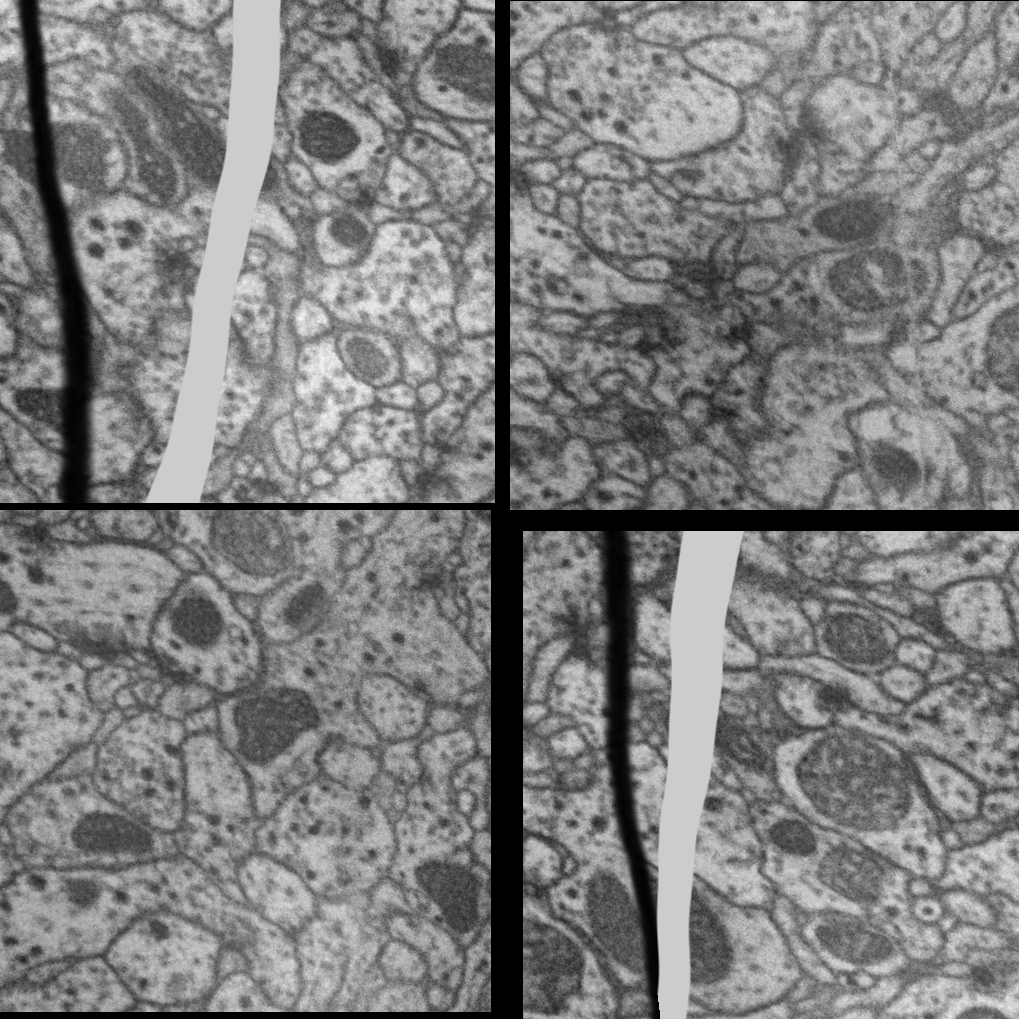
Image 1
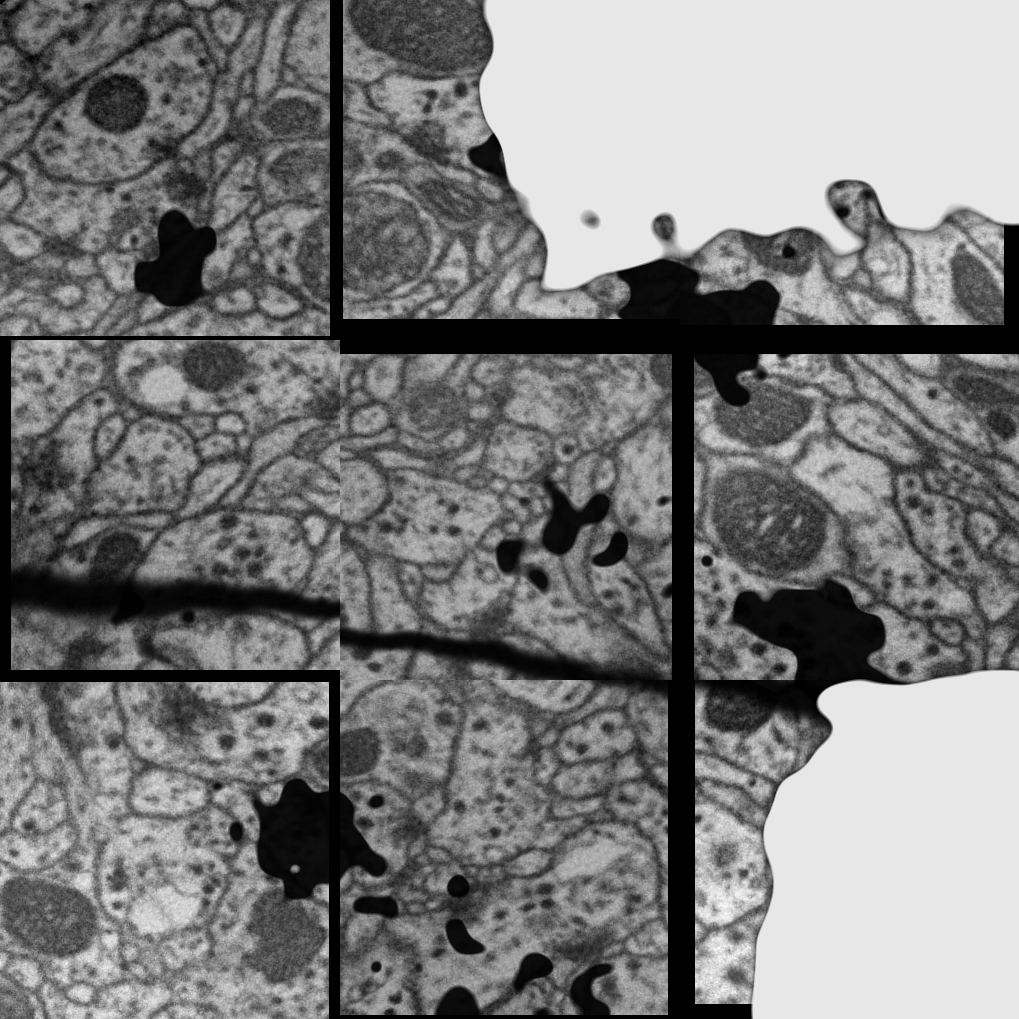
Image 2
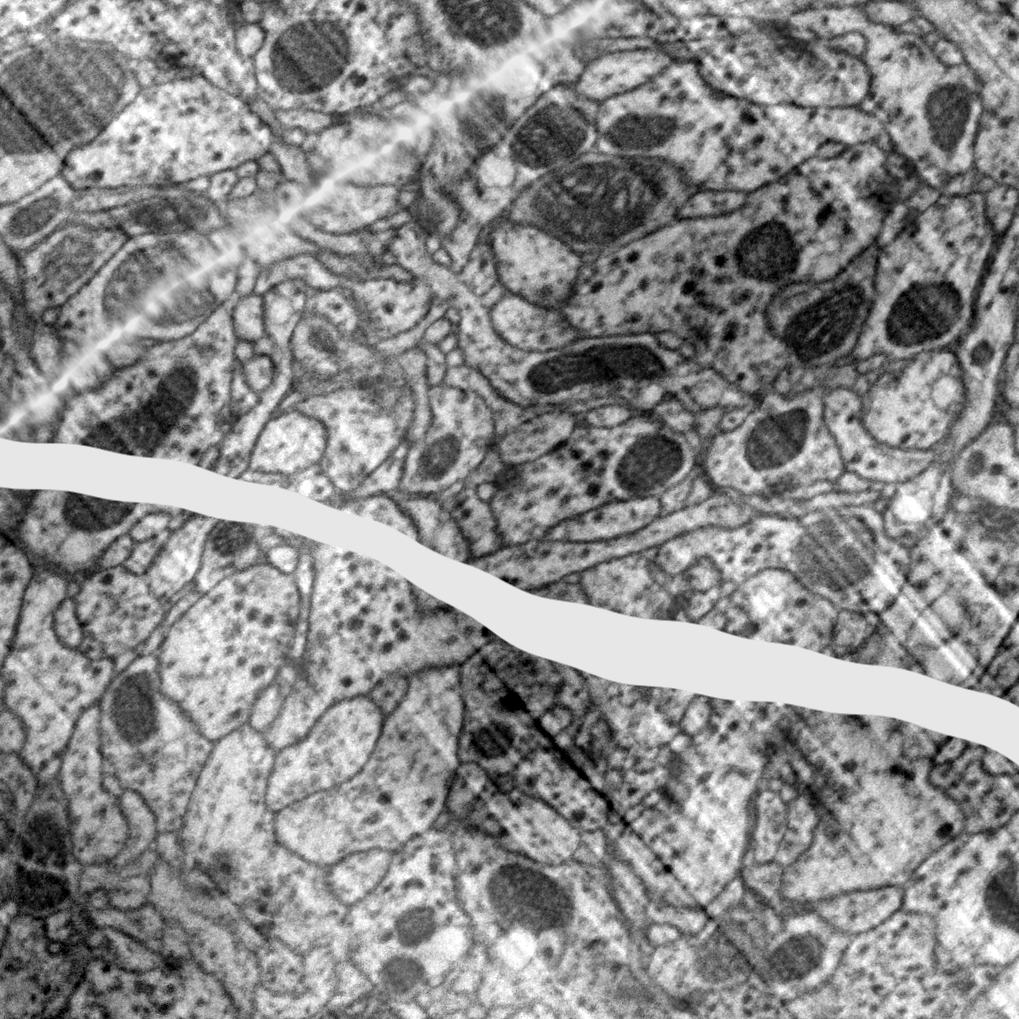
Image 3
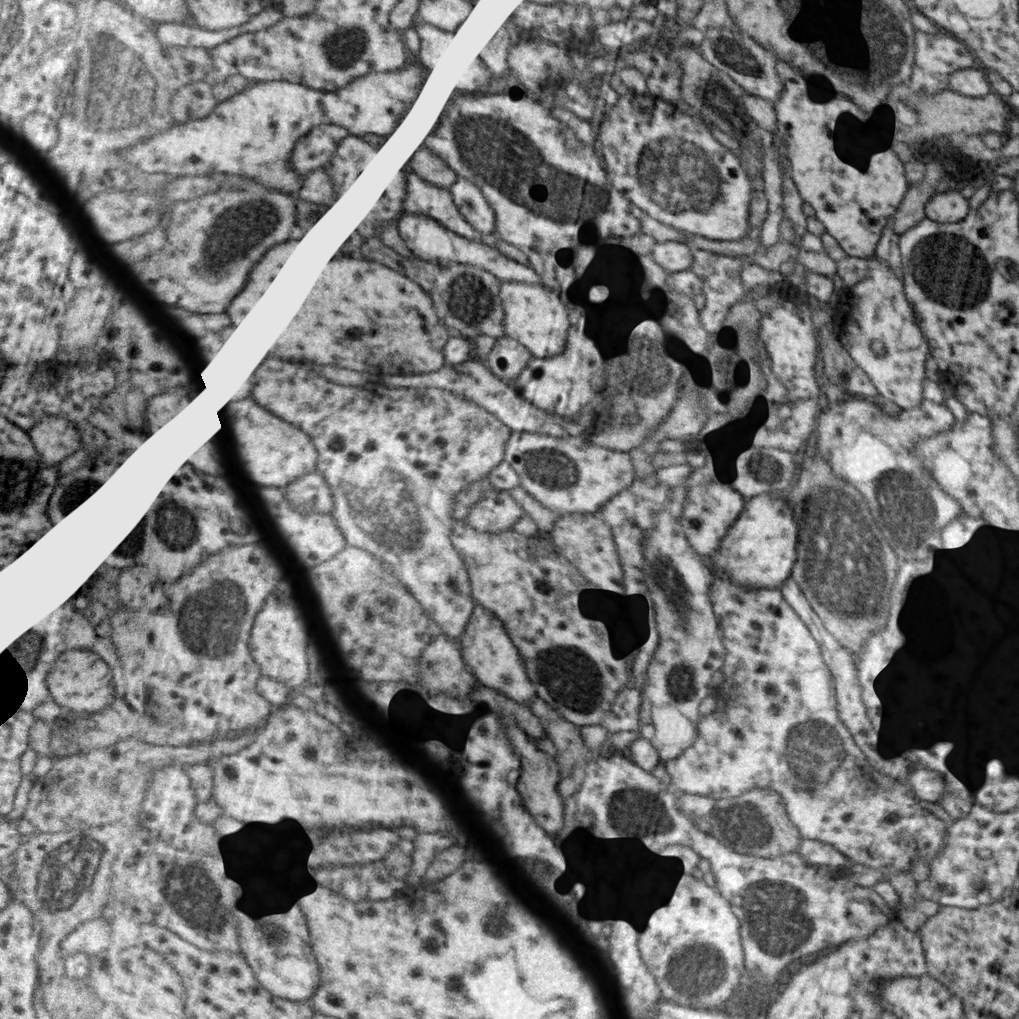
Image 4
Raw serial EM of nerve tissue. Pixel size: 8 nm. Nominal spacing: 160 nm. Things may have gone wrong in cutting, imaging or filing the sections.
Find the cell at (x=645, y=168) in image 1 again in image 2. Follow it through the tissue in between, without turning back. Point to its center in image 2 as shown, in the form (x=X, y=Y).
(x=212, y=482)

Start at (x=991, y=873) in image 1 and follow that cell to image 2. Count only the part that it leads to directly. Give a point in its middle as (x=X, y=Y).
(x=214, y=270)

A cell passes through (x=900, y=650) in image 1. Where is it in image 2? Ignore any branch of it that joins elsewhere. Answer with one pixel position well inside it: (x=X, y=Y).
(x=375, y=418)

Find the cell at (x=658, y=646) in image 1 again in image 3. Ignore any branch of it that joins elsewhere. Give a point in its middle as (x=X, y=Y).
(x=356, y=208)

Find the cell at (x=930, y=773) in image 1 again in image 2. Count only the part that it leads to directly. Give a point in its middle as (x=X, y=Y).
(x=274, y=299)

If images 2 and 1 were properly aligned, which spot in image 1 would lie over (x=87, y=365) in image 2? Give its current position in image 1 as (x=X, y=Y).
(x=636, y=326)

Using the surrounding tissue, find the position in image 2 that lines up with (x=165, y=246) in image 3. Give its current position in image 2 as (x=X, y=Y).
(x=406, y=212)

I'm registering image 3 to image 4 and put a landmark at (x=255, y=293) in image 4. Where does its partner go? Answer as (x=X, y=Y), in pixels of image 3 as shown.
(x=208, y=716)

